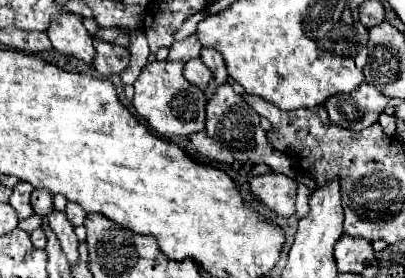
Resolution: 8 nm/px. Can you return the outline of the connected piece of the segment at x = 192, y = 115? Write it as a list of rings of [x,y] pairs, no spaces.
[[[149,62],[135,80],[133,106],[139,116],[163,138],[189,136],[205,130],[205,96],[203,92],[183,78],[183,62]]]

